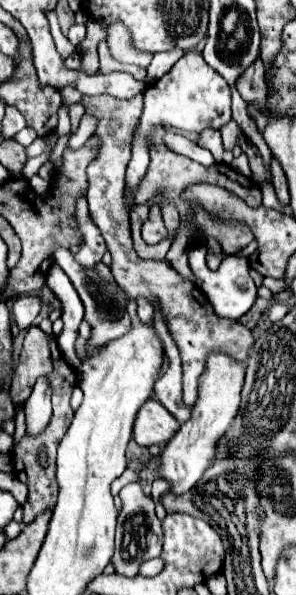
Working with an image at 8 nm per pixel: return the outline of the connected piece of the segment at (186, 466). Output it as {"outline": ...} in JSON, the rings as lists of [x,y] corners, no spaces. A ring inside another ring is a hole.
{"outline":[[[210,353],[206,359],[204,373],[198,381],[198,399],[194,403],[192,415],[186,423],[180,425],[180,431],[170,439],[166,449],[160,453],[160,465],[158,473],[160,477],[168,479],[172,483],[172,493],[180,495],[190,491],[204,471],[210,467],[210,463],[216,457],[216,443],[226,433],[230,421],[236,417],[236,411],[240,407],[240,391],[244,385],[244,371],[246,365],[232,359],[224,353]]]}

